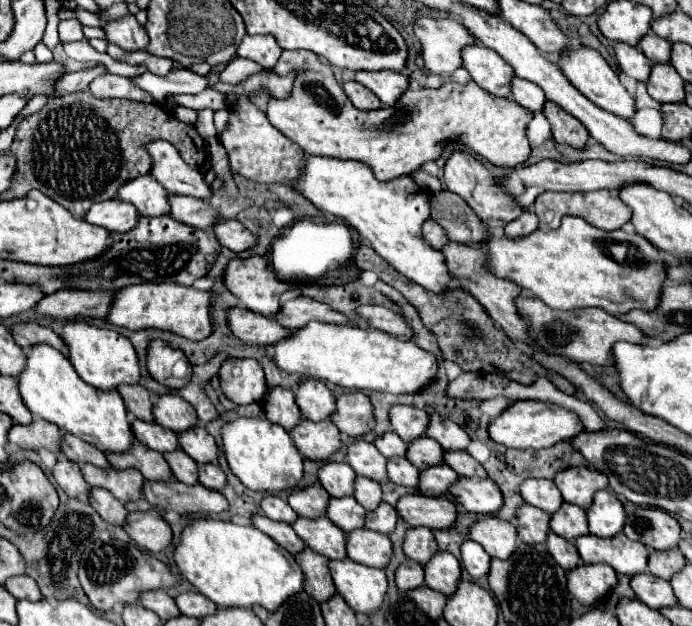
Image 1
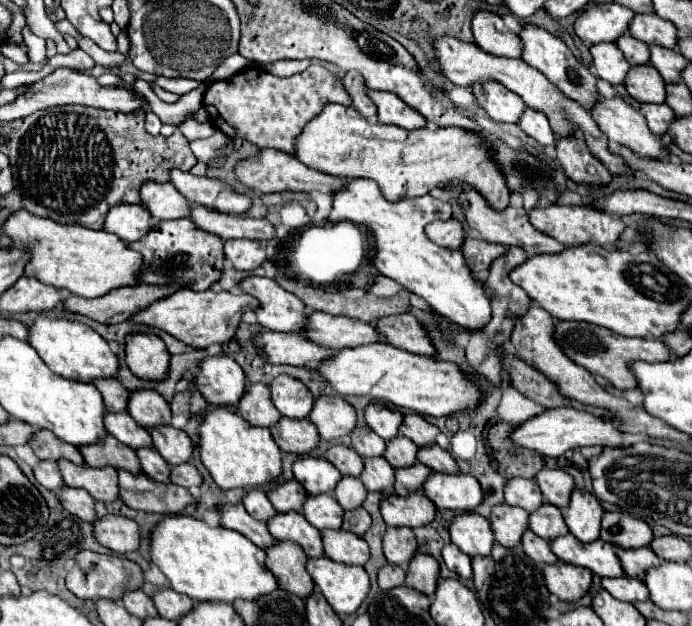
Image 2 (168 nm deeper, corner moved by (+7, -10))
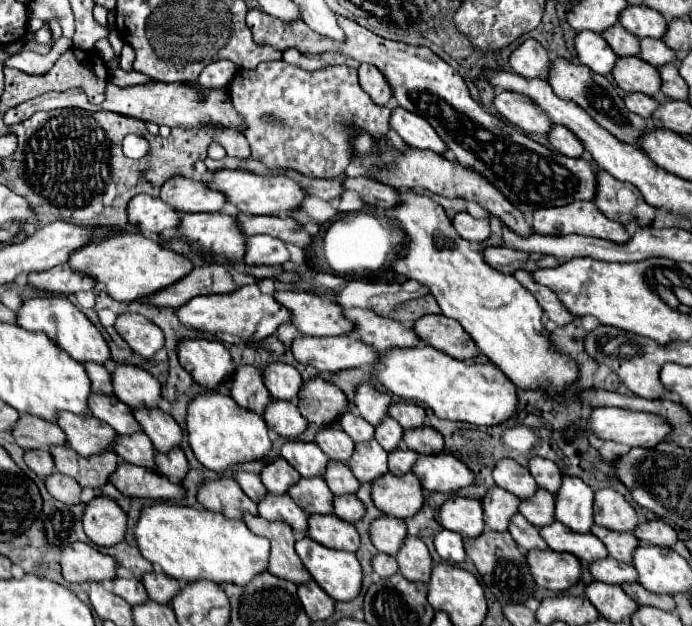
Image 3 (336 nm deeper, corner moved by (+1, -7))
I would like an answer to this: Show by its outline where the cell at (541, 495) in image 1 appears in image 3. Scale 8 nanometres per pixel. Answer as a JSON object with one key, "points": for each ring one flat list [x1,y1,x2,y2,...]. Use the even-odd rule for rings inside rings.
{"points":[[503,459,501,463,497,463,493,479,501,489,507,489,519,499,531,499,531,495,535,495,535,491,539,489,529,469,521,467,513,459]]}

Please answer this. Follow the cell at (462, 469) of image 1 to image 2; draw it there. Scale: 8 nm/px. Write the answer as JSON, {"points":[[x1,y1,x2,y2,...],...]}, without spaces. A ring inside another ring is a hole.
{"points":[[437,444,421,446,417,450,417,460,435,472,443,472,443,474,457,474,459,472,453,456]]}

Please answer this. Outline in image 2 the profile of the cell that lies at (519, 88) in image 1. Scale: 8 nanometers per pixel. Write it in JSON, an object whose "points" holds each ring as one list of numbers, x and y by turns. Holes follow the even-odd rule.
{"points":[[525,110,525,114,523,114,523,118,521,118,521,122,519,122,519,128,527,134,527,136,531,136,531,138,535,138,541,146,555,146,557,144,557,138,555,138,555,134,553,134,553,130,551,130,551,126,549,126,549,120,545,118,545,114,541,114,541,112,535,112,535,110]]}

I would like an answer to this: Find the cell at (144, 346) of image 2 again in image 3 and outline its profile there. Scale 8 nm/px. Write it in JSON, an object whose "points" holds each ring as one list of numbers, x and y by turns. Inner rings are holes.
{"points":[[119,315,115,321,115,331,129,343,135,353,147,361,151,361,155,353,165,345,163,331,143,315]]}

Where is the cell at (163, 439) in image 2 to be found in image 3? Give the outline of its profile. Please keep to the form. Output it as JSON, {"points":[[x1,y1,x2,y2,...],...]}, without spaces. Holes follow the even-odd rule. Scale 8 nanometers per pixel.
{"points":[[135,409,133,413,157,451,167,453,171,451,171,447,181,445,183,429,171,415,163,413,161,409]]}

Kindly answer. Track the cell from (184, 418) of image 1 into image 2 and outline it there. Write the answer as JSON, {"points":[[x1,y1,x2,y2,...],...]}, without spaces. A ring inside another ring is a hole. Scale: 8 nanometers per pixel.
{"points":[[135,390,129,394,127,412,133,416,133,420,141,426,159,426,171,422,171,410,167,400,157,390]]}

